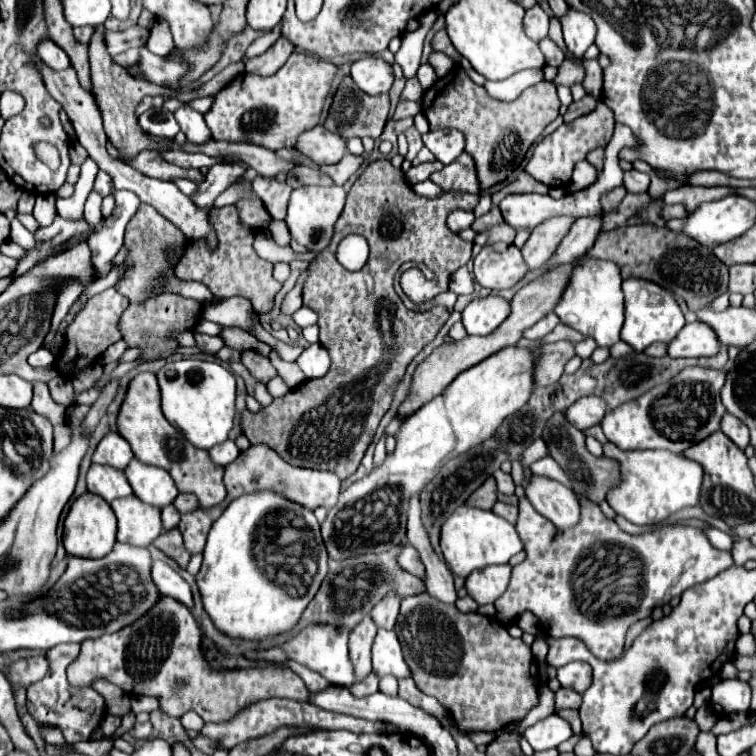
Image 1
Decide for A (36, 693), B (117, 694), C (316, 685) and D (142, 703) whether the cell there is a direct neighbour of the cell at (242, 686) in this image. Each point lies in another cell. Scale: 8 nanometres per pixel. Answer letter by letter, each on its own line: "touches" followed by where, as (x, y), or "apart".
A: touches (66, 672)
B: touches (114, 685)
C: touches (300, 677)
D: touches (149, 695)

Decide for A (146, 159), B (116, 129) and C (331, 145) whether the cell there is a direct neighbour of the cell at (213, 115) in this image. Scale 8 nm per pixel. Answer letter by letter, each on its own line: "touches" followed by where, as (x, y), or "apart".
A: apart
B: touches (228, 82)
C: touches (304, 131)

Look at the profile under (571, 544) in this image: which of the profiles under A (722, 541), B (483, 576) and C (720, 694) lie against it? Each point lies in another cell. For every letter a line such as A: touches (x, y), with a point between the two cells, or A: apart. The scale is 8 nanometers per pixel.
A: touches (712, 543)
B: touches (506, 588)
C: apart

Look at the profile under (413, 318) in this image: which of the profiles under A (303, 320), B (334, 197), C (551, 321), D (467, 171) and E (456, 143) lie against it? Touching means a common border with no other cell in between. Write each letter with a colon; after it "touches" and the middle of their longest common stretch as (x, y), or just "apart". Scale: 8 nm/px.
A: touches (314, 311)
B: touches (335, 223)
C: apart
D: touches (462, 191)
E: apart

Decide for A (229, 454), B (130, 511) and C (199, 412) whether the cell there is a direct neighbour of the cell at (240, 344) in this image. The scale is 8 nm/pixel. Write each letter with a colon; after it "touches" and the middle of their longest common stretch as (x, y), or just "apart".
A: apart
B: apart
C: apart

